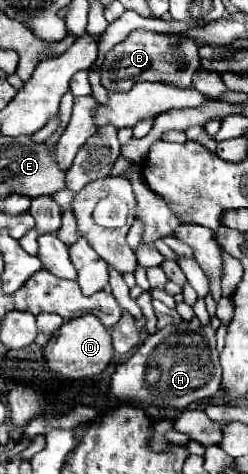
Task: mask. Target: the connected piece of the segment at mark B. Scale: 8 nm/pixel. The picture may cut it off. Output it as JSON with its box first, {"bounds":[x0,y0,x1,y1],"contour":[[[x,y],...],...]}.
{"bounds":[102,29,198,91],"contour":[[[144,29],[132,31],[126,41],[116,45],[106,53],[102,63],[102,85],[108,91],[128,91],[134,83],[140,81],[158,81],[166,85],[176,85],[180,89],[192,87],[192,77],[198,71],[198,45],[188,39],[172,39],[166,33],[152,33]]]}

